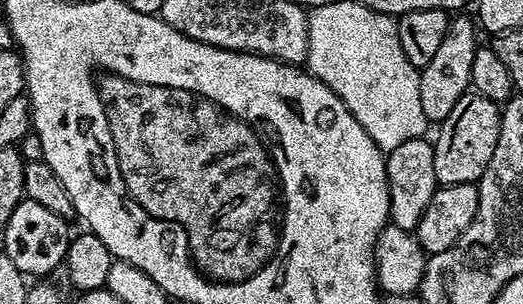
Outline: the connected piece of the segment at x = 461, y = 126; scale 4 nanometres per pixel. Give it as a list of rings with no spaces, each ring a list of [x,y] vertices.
[[[469,91],[454,103],[454,111],[439,126],[440,138],[434,141],[434,172],[440,185],[471,185],[479,182],[486,163],[498,147],[501,106],[486,95]]]

